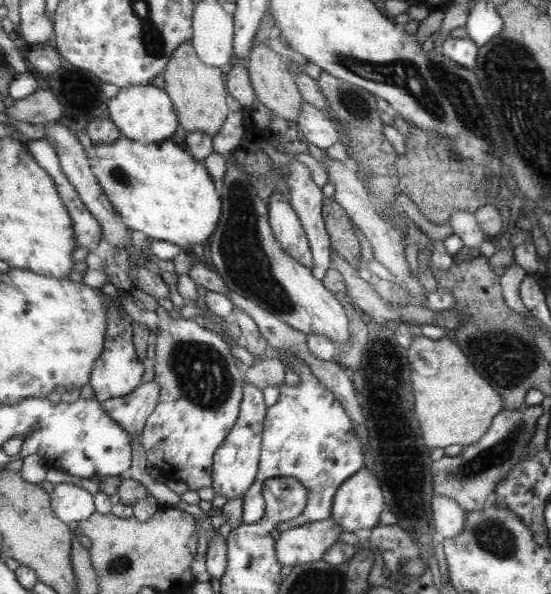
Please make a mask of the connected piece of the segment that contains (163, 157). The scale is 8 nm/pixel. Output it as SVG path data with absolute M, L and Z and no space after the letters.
M119 137L111 145L91 145L86 153L102 192L129 230L143 232L155 240L171 242L190 252L194 244L207 245L207 240L214 236L223 216L223 200L219 196L218 185L202 162L179 145L172 141L140 143Z

